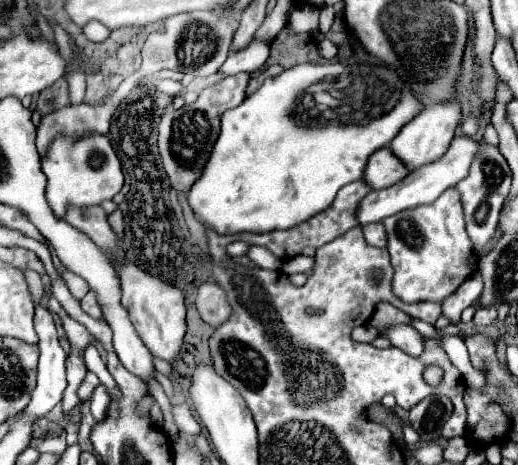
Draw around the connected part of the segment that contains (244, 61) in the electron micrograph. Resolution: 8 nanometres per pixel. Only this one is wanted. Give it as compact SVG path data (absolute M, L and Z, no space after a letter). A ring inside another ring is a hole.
M257 38L249 44L249 48L241 50L241 52L231 52L219 72L225 76L239 74L239 72L251 74L265 64L265 60L269 56L269 48L271 48L271 40L259 40Z

